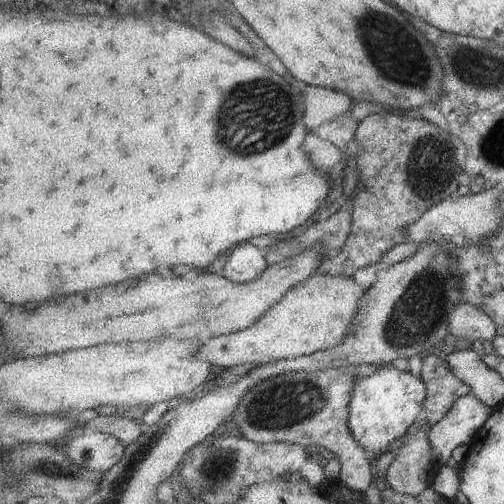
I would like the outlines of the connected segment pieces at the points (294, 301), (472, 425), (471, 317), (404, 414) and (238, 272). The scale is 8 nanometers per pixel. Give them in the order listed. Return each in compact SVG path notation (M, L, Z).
M313 275L291 288L253 326L208 340L199 348L197 360L227 368L237 364L295 358L335 348L345 340L345 334L351 328L351 320L359 310L359 300L365 292L366 289L352 277Z
M465 395L454 404L450 414L429 432L433 464L446 465L460 450L467 448L493 414L494 408L483 404L475 395Z
M469 302L459 304L449 314L447 322L449 322L449 328L447 328L449 334L457 336L460 340L465 339L470 342L475 342L475 340L493 341L500 335L495 321Z
M389 365L379 368L368 376L358 375L351 396L348 420L351 434L370 452L371 457L379 460L387 454L392 442L408 434L409 429L423 416L427 398L426 384L408 372L397 370Z
M250 243L237 245L227 254L221 273L236 283L255 282L269 268L265 255L264 249Z

